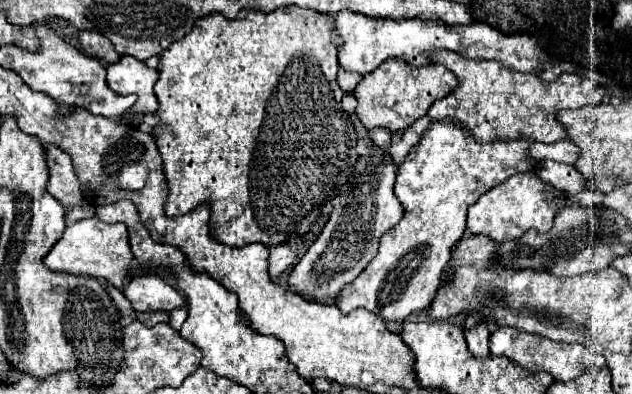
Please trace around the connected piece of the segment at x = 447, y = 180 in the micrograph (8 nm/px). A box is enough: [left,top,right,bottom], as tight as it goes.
[335,120,537,320]

